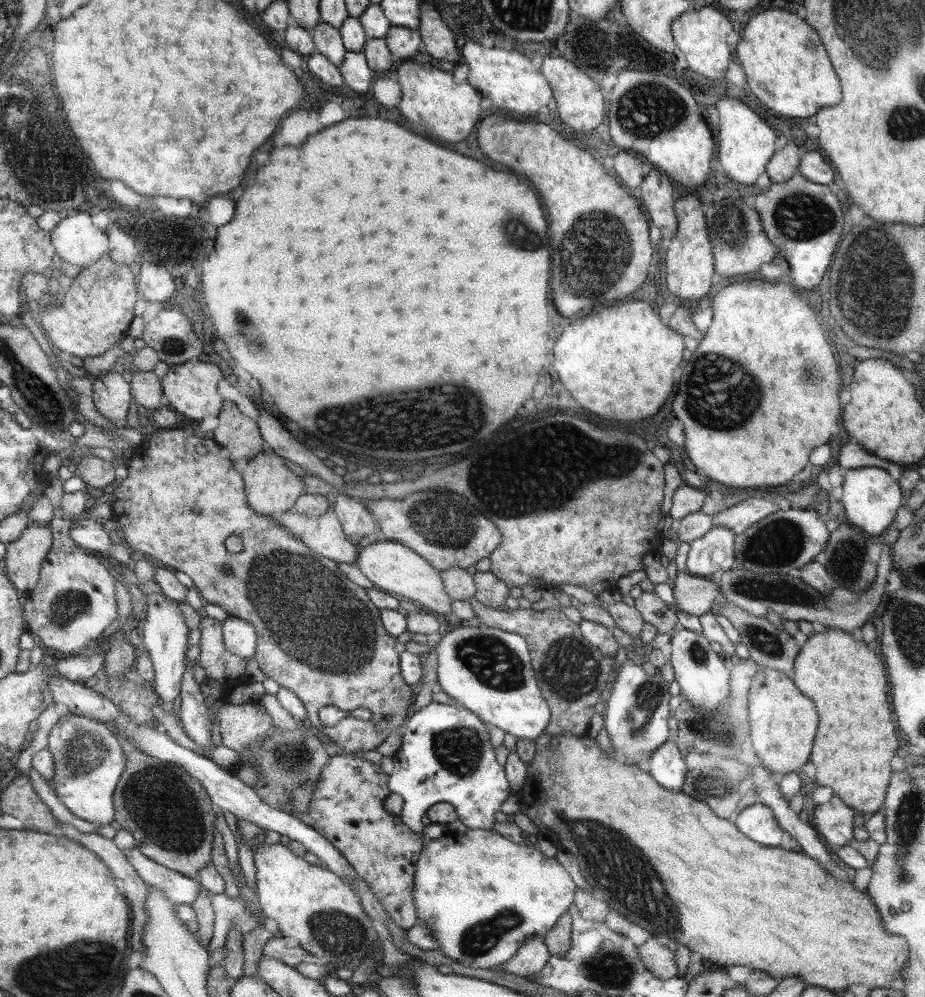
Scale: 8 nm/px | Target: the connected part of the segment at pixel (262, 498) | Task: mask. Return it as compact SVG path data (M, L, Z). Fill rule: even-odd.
M260 452L252 458L248 458L247 468L242 475L245 476L249 506L262 516L271 516L292 510L294 502L301 498L306 488L304 480L300 480L296 474L292 474L274 452L271 454Z

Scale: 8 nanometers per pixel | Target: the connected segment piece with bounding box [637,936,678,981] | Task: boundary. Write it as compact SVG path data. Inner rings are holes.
M651 936L644 945L637 947L638 954L645 962L646 968L662 981L678 976L678 967L674 960L674 952L660 945L656 937Z

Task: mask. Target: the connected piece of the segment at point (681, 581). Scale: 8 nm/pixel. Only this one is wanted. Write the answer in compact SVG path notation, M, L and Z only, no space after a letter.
M687 571L676 572L674 599L676 608L681 612L692 614L692 616L703 616L708 612L712 612L716 602L721 599L720 584L714 582L711 578L696 577L690 575Z

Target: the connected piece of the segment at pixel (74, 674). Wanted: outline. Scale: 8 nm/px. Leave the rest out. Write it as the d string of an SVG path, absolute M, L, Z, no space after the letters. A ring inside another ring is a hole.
M98 651L96 655L90 656L90 658L87 658L86 656L78 656L78 654L63 655L61 659L58 659L57 671L59 675L64 676L65 678L76 682L84 682L84 680L94 678L94 676L98 675L105 668L105 660L106 654L100 651Z

